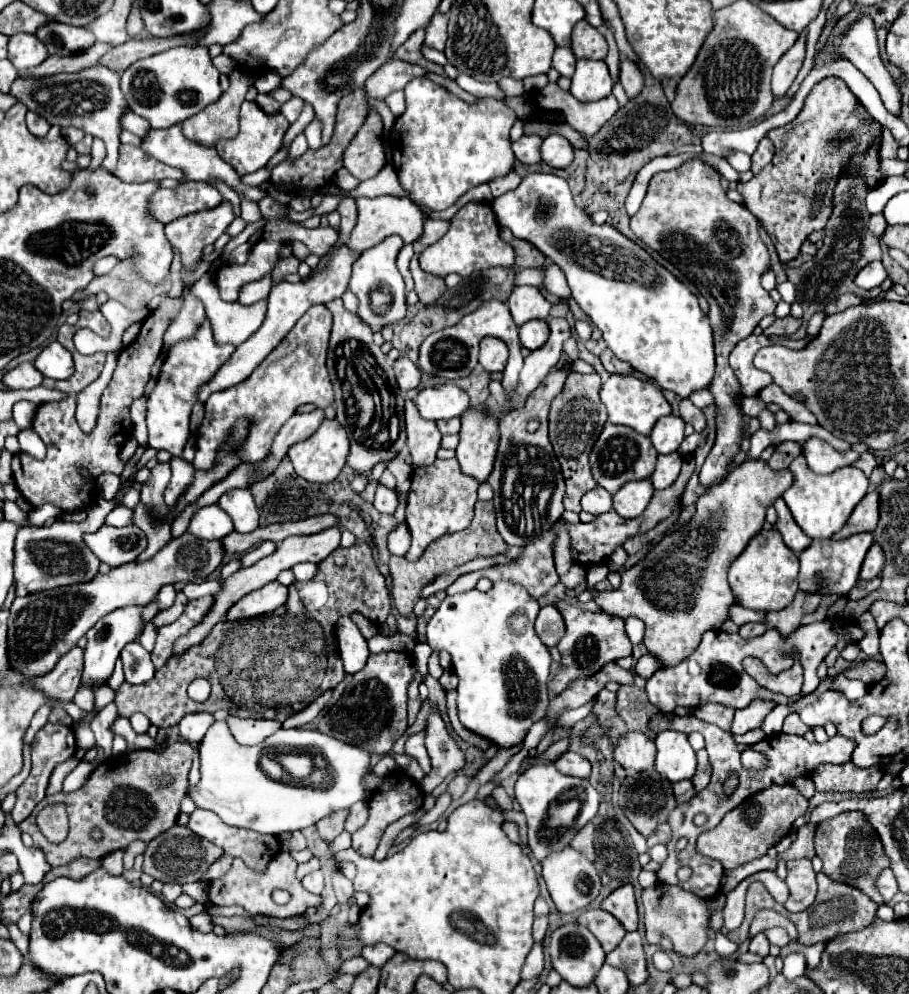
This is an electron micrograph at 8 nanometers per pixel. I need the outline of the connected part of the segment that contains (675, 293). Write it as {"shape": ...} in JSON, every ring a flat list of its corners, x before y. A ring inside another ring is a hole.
{"shape":[[529,173,517,189,493,199,491,207,501,227,507,227,517,239,529,241,545,255,545,259,561,267,569,281,571,297,591,317,593,325,601,329,607,347,615,353,617,359,655,381,661,389,677,393,681,399,689,397,693,391,711,387,715,373,713,335,697,297,677,277,661,267,643,247,627,239,613,225,595,225,591,215,575,205,565,179,551,173],[559,231,563,237,555,239,555,233]]}

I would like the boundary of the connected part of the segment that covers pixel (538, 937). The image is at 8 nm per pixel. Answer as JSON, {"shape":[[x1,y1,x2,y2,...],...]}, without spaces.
{"shape":[[539,917,539,919,535,919,535,923,533,923,533,941,535,941,535,943,539,943,539,945,543,943,547,925,549,925,549,919,547,919,547,917]]}

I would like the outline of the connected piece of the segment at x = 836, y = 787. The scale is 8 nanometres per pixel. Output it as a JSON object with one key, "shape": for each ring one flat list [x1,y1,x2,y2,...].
{"shape":[[843,763,843,765,819,765,813,771,813,783,816,791,831,793,865,793,873,791,875,785,883,777,884,770,874,765,871,769,860,769,855,763]]}

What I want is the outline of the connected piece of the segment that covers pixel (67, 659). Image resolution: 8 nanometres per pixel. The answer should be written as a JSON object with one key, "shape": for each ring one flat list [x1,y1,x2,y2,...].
{"shape":[[71,649,57,661,53,671,45,673,43,677,35,677,31,685,39,687,49,699,63,703,73,701,75,691,81,687,81,655,83,649]]}

